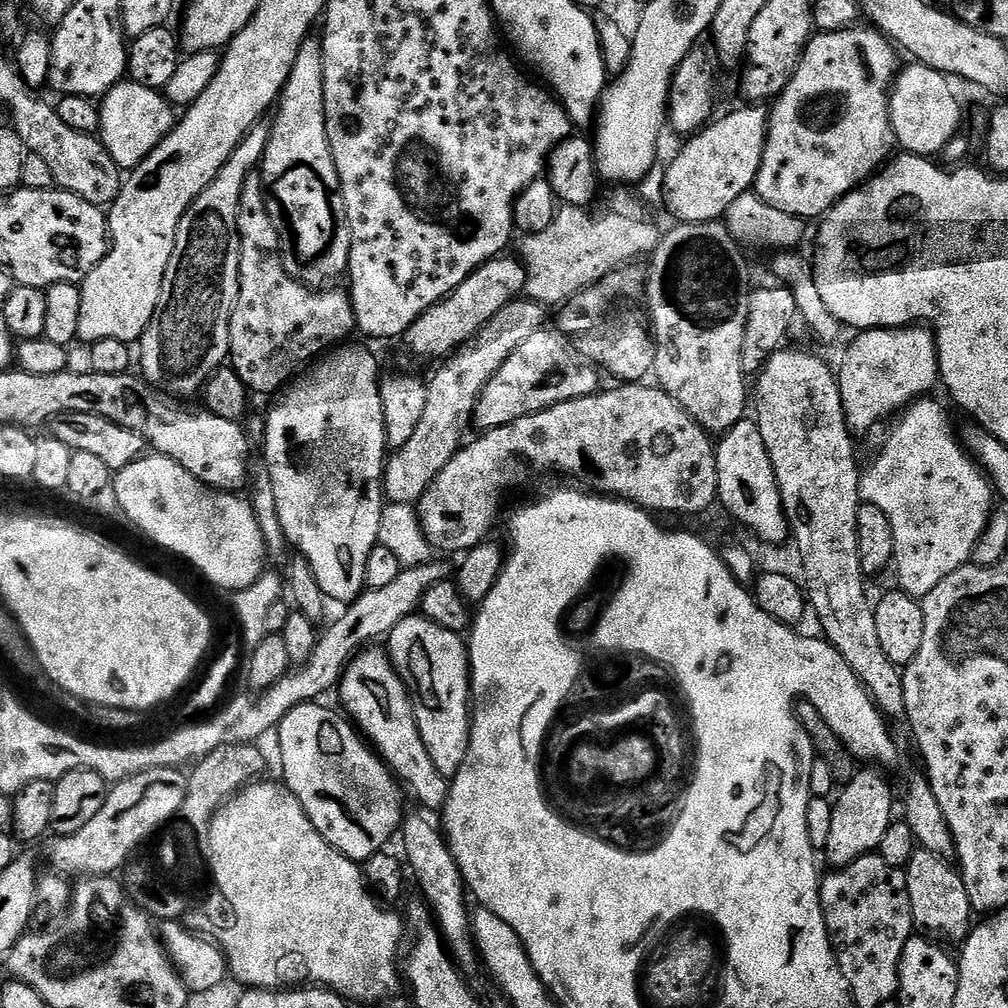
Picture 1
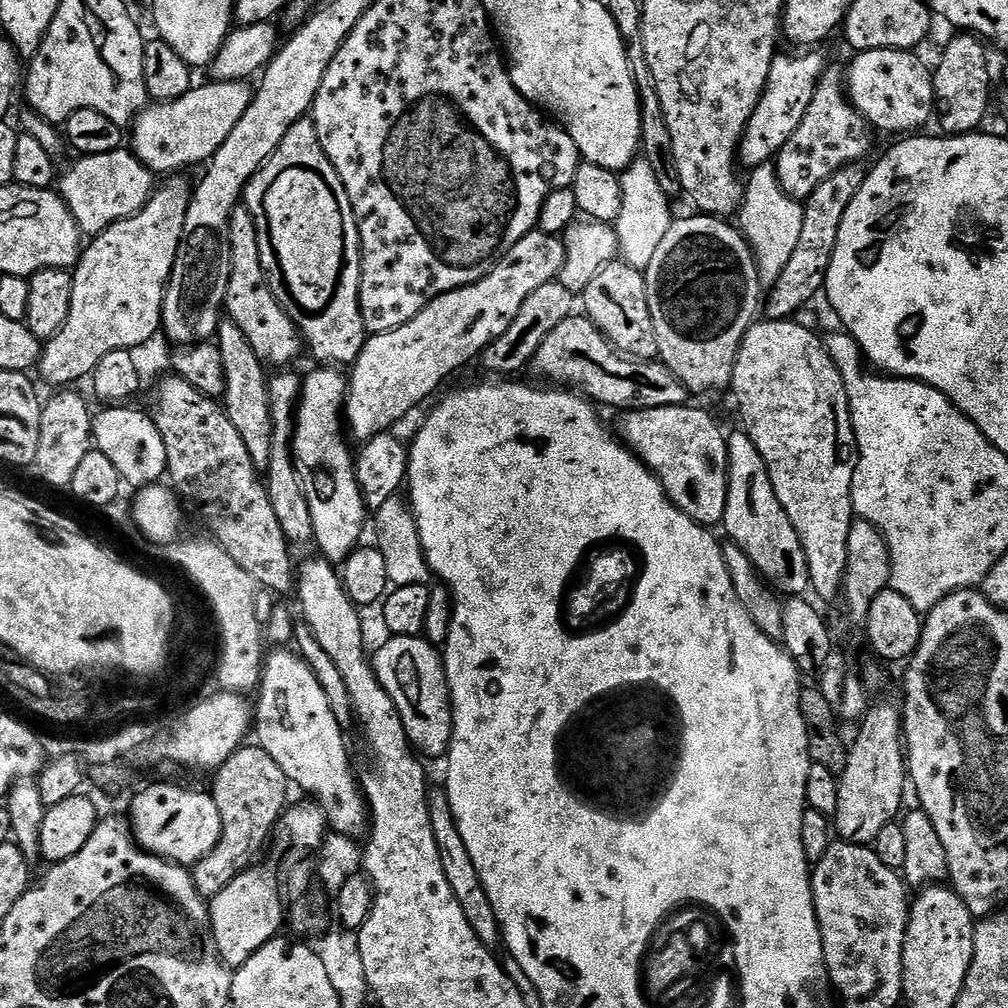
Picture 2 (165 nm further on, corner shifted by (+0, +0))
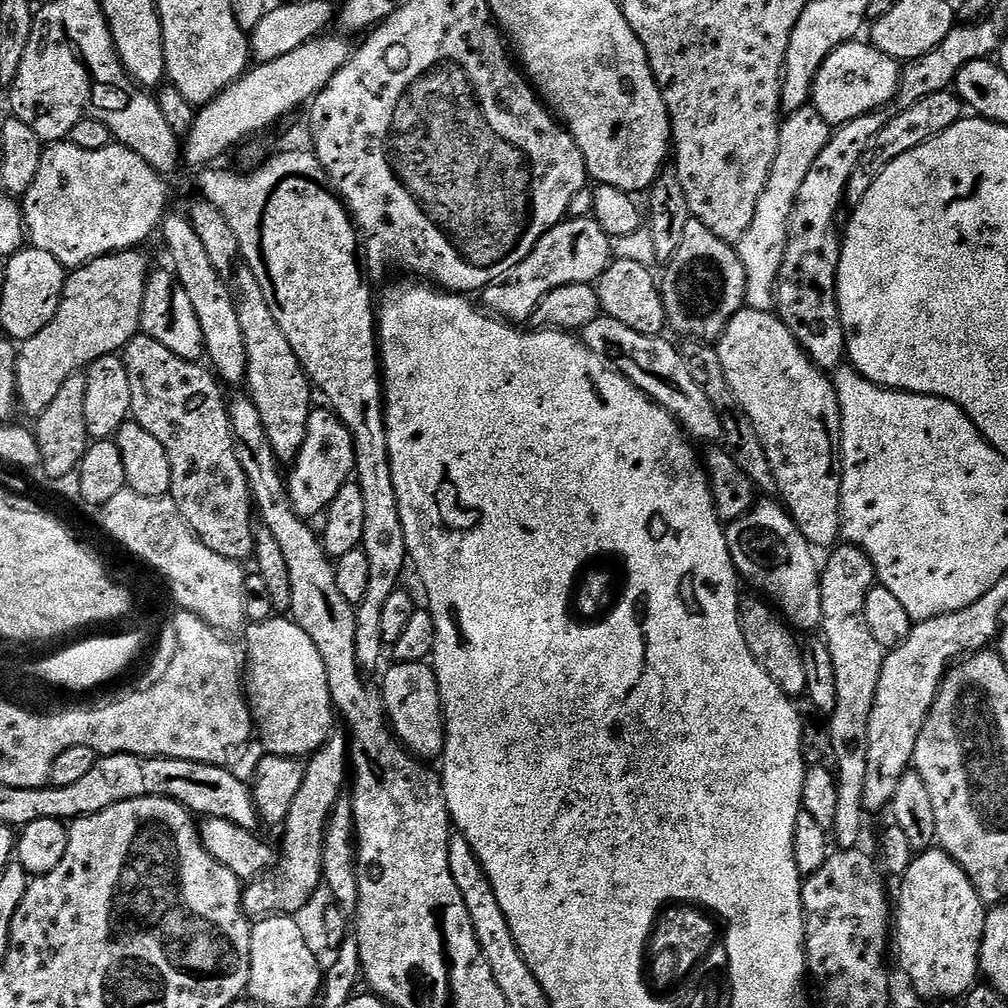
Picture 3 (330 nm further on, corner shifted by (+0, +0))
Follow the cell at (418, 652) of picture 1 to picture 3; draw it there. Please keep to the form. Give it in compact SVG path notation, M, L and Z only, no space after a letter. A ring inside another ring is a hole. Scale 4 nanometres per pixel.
M393 663L393 668L388 672L388 688L386 687L386 707L389 721L394 722L394 731L397 737L402 738L402 743L409 752L419 754L421 757L443 753L444 741L444 703L438 694L436 674L431 671L427 663L401 664Z

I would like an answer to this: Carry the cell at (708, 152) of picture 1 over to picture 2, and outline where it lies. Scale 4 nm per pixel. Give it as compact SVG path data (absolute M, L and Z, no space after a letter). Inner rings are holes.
M820 50L797 52L800 52L797 56L778 54L772 59L764 93L740 140L738 160L743 167L745 164L745 169L751 170L775 161L782 146L786 146L786 142L790 142L794 130L798 130L798 126L802 126L802 118L806 118L806 110L810 110L816 83L822 78L826 61Z

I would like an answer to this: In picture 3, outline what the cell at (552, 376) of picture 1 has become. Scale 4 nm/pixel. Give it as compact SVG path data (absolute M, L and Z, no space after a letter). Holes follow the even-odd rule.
M603 314L596 316L594 322L582 330L582 339L587 348L594 350L594 354L605 356L612 367L617 368L634 386L638 386L638 390L665 408L693 441L716 442L723 437L722 422L718 422L718 410L714 410L714 402L706 398L702 386L698 386L690 370L686 370L686 362L675 343L664 340L663 335L638 334L638 330L630 330L630 326L618 322L618 318Z

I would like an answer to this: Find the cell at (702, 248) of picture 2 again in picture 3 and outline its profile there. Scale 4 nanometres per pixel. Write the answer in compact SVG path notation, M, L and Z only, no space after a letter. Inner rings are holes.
M694 218L686 222L686 234L682 234L682 242L665 268L668 269L664 272L664 280L662 276L662 295L664 313L668 316L667 327L681 332L679 335L684 338L719 341L730 318L745 307L746 270L735 247Z

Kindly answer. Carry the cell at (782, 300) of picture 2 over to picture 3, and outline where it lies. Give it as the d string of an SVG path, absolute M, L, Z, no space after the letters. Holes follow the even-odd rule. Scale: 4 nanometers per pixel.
M945 90L926 94L926 98L901 107L899 111L900 113L897 116L895 114L889 115L886 126L882 126L882 130L878 130L878 134L872 137L872 147L862 154L860 164L854 170L854 174L850 174L849 197L859 198L864 196L866 190L870 190L874 178L878 178L880 171L890 162L894 162L894 158L922 146L933 136L942 134L947 128L957 124L965 115L966 109L955 91Z

